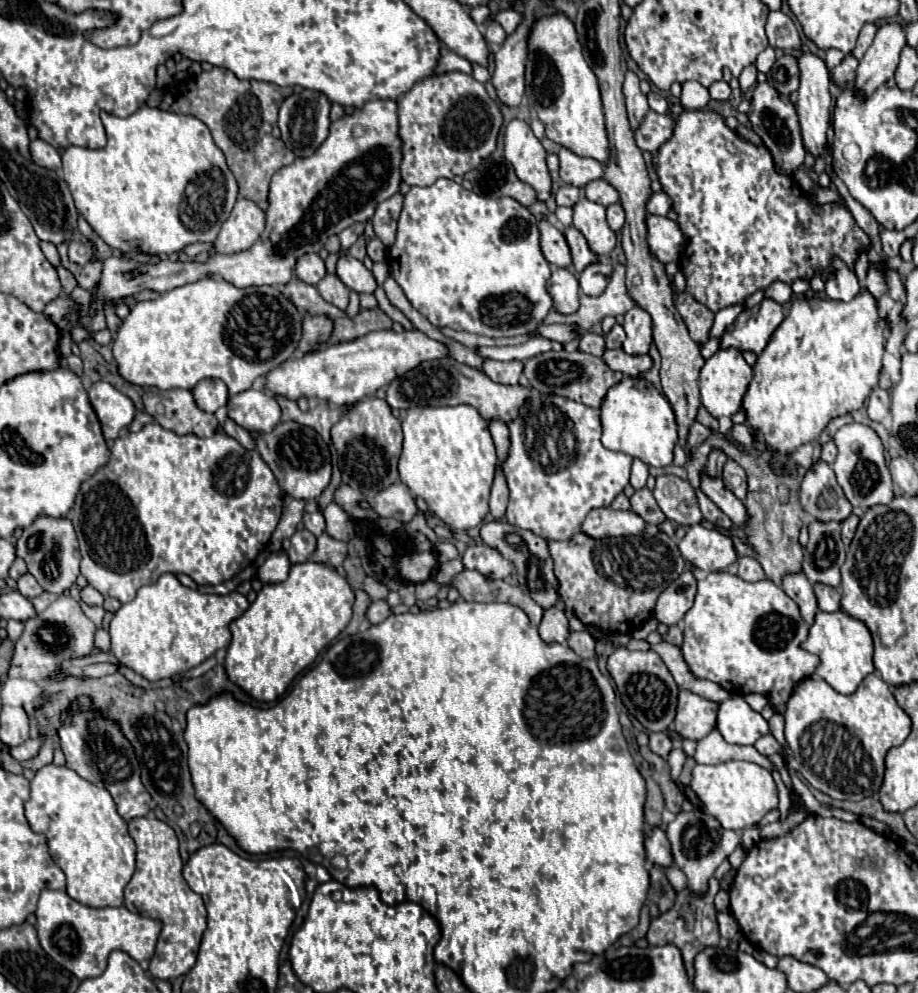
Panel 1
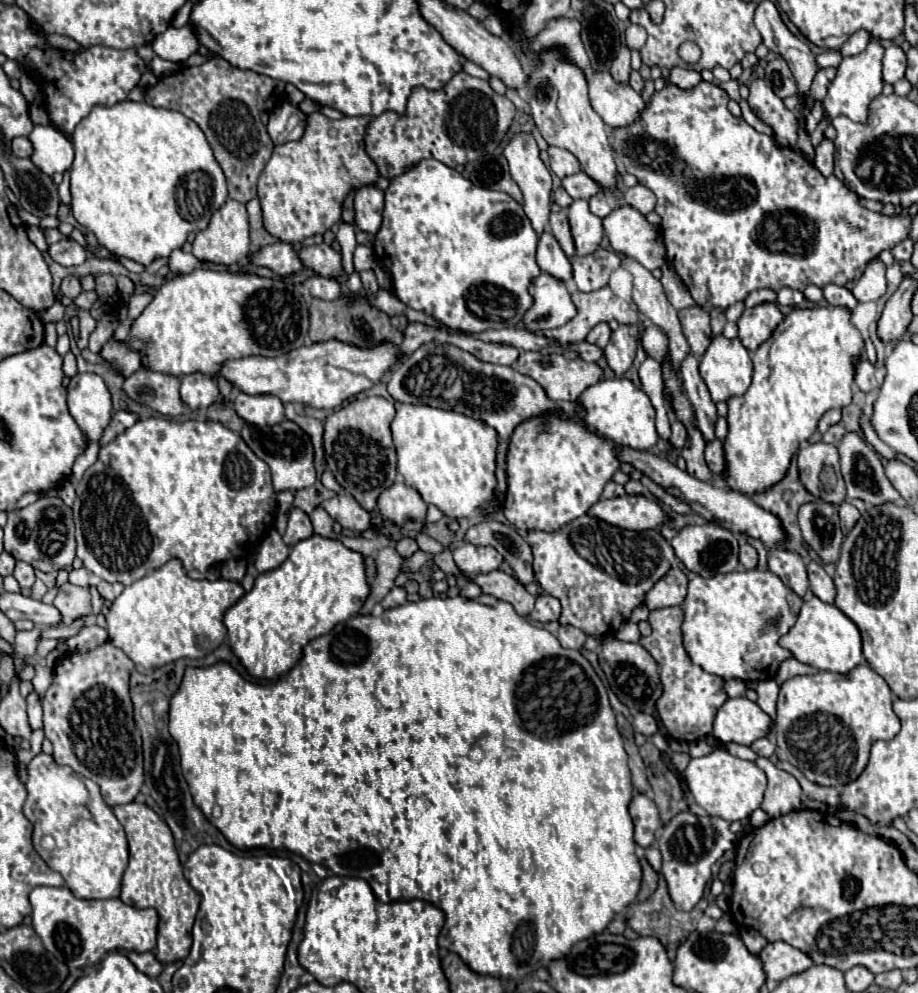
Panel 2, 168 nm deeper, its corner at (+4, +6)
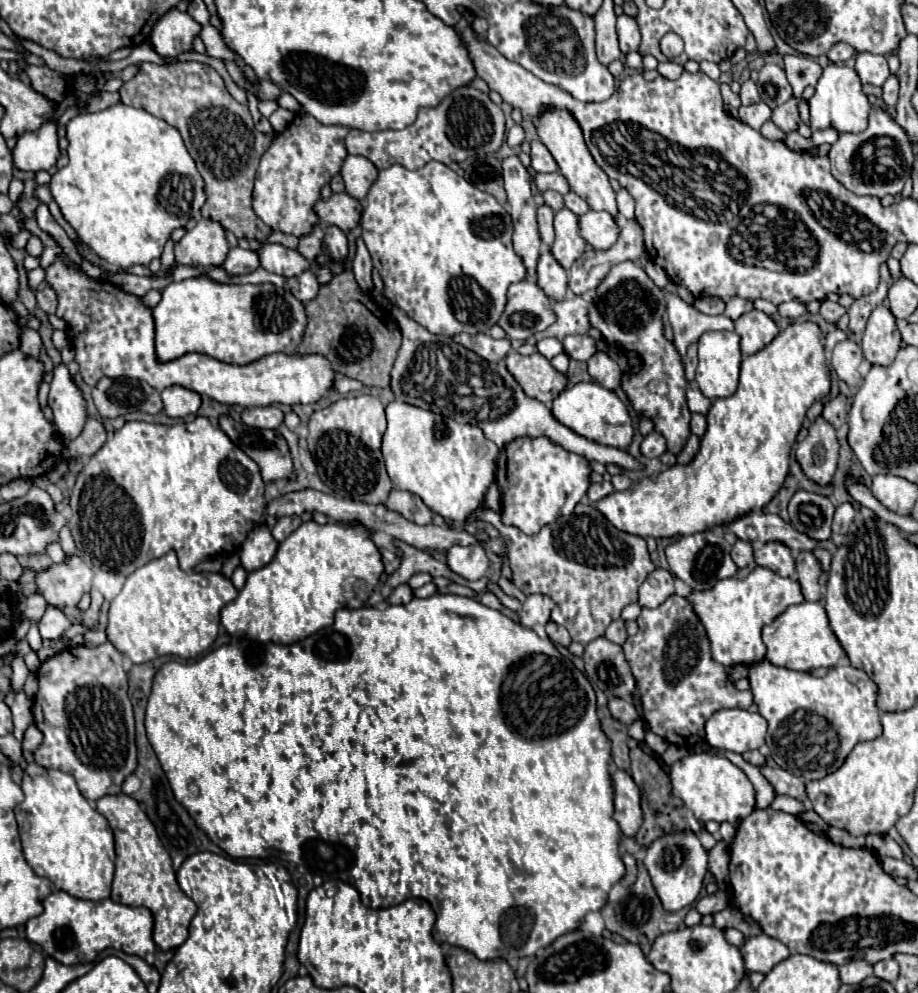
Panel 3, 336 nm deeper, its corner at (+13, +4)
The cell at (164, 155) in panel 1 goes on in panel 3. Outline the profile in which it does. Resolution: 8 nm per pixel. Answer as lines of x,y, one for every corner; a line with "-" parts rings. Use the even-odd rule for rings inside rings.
114,104
102,112
74,116
66,124
66,138
70,142
70,162
52,176
52,196
64,218
80,234
82,242
108,264
116,268
130,268
136,264
148,266
154,258
160,258
172,230
186,226
190,218
202,218
200,210
206,202
204,180
194,158
186,150
180,132
162,118
156,118
142,108

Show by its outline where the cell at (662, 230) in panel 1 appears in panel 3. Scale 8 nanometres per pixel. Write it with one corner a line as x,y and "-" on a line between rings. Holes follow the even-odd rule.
590,210
580,216
580,234
584,234
584,240
596,250
608,250
618,240
620,226
608,212

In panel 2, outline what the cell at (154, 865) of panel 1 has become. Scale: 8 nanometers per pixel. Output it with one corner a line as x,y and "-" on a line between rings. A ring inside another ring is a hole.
139,802
119,804
113,814
123,824
129,842
129,866
123,874
121,900
135,908
155,908
159,914
157,928
157,960
171,964
187,958
191,948
191,928
199,910
201,896
183,876
183,868
175,850
169,826
147,806

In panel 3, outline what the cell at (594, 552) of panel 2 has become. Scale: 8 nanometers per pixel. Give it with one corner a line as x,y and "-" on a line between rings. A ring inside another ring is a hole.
580,502
570,516
560,516
534,536
528,536
514,526
504,526
500,514
484,508
484,504
466,518
466,522
478,520
486,520
500,530
500,536
508,546
516,588
526,596
550,596
556,604
552,622
564,626
572,640
580,644
604,636
608,624
620,618
622,608
638,600
638,586
656,568
644,538
618,530
590,504

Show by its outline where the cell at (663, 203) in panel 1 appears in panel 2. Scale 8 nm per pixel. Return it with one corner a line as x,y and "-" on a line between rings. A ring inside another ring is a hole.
637,184
633,188
627,188
623,194
623,200
627,206
639,210
641,214
649,214
655,208
655,196
653,192
649,192
649,188

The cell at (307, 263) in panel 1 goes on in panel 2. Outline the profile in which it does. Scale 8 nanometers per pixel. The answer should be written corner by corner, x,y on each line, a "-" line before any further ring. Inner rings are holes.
283,242
261,246
257,252
253,252
249,256
249,262
253,266
265,266
265,268
273,270
275,274
281,274
281,276
299,272
303,268
301,260
297,258
297,252
293,250
293,246
283,244

